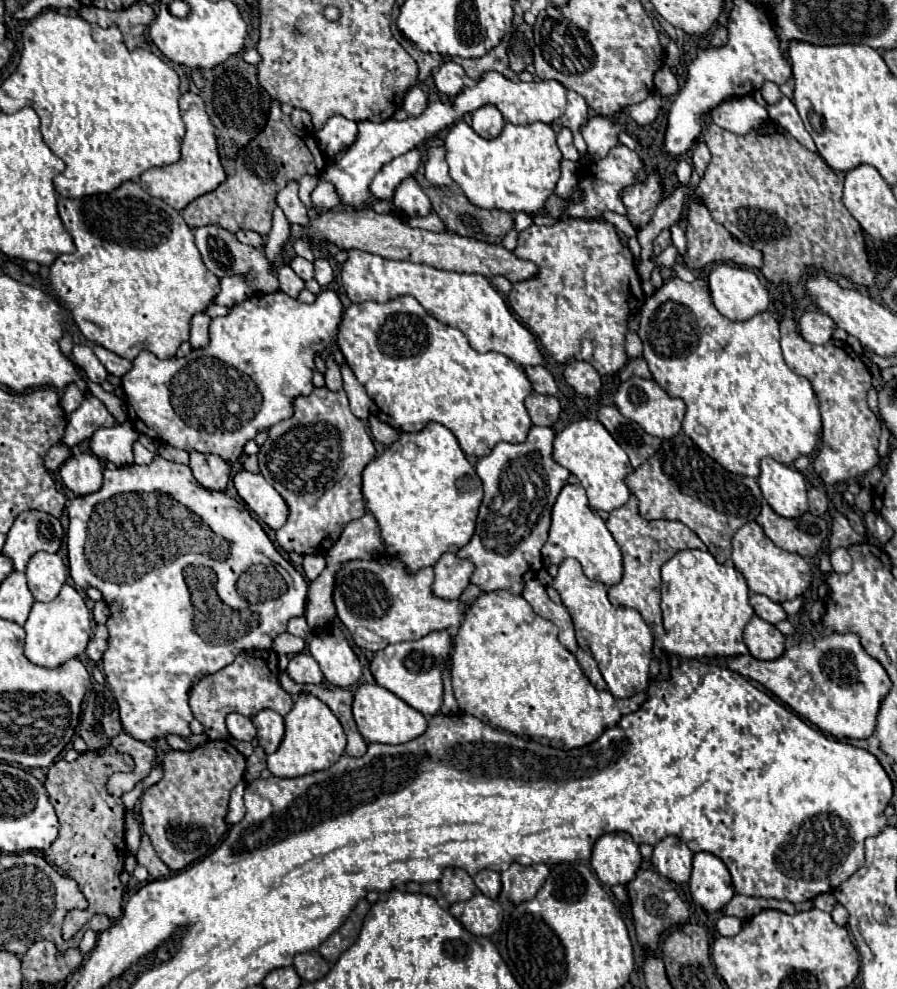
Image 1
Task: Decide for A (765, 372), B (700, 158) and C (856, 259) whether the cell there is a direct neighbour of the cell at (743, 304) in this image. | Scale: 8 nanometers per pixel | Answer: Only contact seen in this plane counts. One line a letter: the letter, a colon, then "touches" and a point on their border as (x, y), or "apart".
A: touches (725, 315)
B: apart
C: touches (761, 277)

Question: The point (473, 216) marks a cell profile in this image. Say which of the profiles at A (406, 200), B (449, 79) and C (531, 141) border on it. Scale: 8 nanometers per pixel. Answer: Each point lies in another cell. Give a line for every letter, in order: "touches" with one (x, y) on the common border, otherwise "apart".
A: touches (428, 198)
B: apart
C: touches (482, 207)

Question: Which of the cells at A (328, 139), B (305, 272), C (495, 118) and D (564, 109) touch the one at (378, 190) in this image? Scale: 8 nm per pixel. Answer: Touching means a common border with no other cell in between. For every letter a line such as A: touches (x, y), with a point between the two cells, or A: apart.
A: apart
B: apart
C: apart
D: touches (382, 167)

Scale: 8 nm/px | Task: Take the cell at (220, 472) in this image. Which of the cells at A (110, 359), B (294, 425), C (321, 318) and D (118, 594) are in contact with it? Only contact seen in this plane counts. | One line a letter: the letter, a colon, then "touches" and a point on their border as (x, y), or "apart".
A: apart
B: apart
C: touches (212, 453)
D: touches (200, 483)

